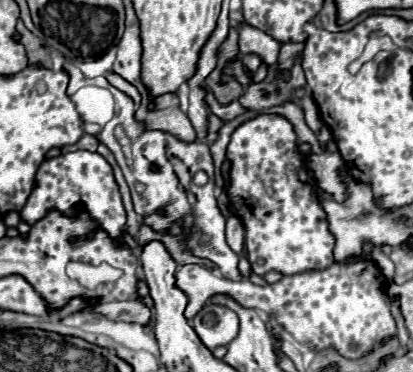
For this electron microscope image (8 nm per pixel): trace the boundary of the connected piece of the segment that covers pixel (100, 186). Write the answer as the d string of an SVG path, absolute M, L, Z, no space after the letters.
M68 152L50 160L44 160L42 166L38 168L36 174L36 186L26 202L26 206L22 208L20 216L24 222L34 224L40 218L44 218L50 210L60 210L68 216L74 214L74 206L82 202L84 208L90 212L90 216L94 220L100 222L100 226L112 236L122 240L122 232L126 230L126 212L122 206L122 198L118 192L118 184L112 176L112 168L110 164L94 152Z

